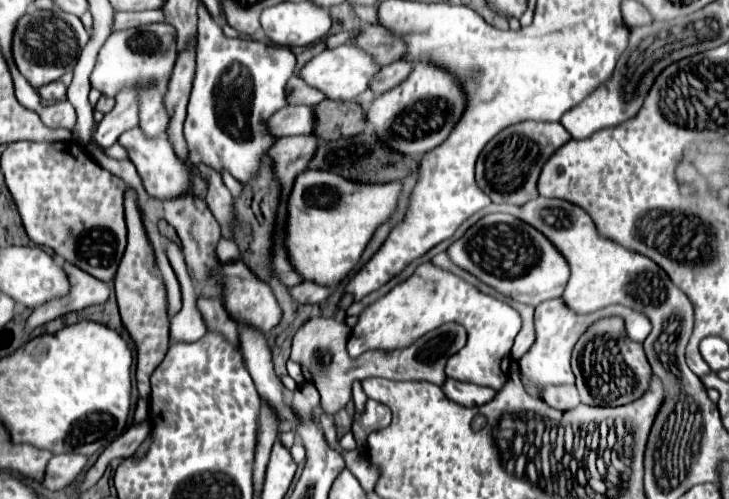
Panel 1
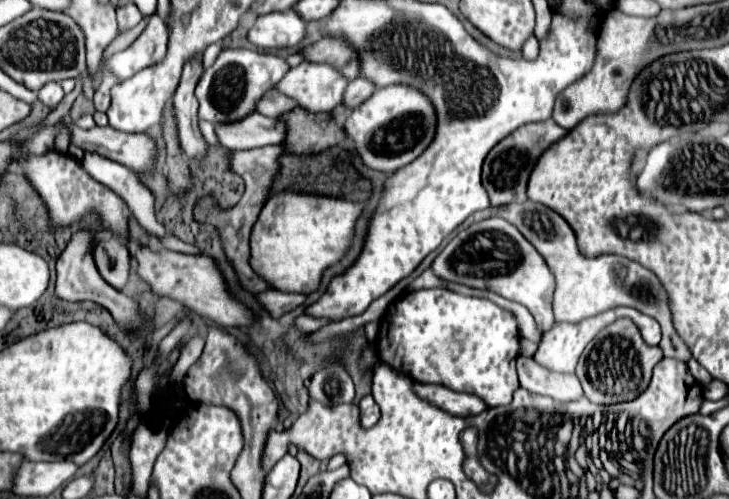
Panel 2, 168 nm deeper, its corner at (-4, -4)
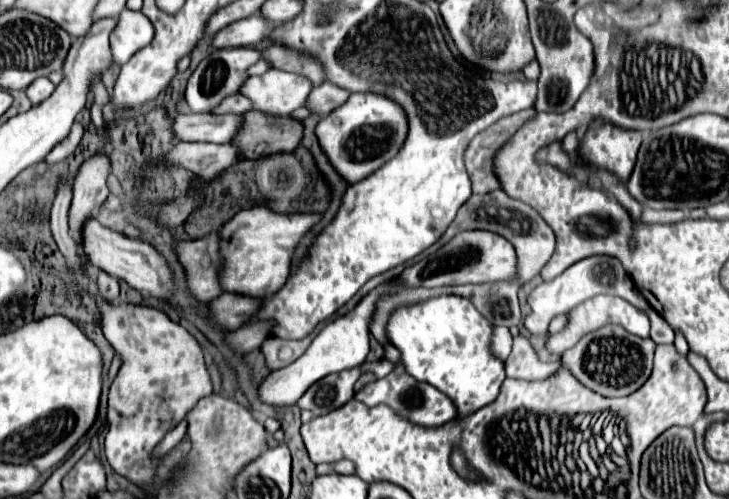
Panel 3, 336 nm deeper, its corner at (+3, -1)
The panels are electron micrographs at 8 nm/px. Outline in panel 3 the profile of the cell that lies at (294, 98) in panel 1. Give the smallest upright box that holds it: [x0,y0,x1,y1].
[210,94,252,114]

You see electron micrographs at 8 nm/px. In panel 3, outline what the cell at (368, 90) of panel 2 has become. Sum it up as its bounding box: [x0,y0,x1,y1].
[306,82,350,116]

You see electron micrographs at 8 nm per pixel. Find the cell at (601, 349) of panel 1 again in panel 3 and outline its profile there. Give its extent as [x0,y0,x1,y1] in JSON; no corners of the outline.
[562,326,656,396]

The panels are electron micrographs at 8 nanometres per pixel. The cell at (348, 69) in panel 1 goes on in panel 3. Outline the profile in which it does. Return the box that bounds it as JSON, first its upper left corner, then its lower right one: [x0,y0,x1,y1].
[240,70,312,116]

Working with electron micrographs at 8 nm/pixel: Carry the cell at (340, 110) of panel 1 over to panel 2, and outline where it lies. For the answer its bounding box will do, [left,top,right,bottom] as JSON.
[283,107,347,155]

